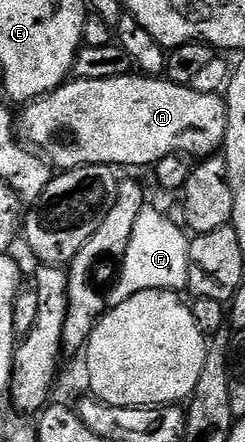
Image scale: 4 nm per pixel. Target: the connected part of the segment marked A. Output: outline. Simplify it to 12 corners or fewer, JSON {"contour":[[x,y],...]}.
{"contour":[[138,72],[67,80],[16,122],[51,167],[201,160],[222,94]]}

